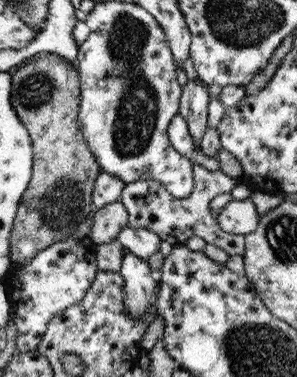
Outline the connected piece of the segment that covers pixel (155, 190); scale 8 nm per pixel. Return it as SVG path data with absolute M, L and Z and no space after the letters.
M202 165L192 166L192 177L192 191L183 198L172 197L158 181L144 180L126 183L122 188L119 202L126 210L127 225L152 230L162 241L167 241L172 246L186 244L190 237L198 236L205 243L219 247L228 256L242 255L244 237L222 231L208 209L208 202L215 195L230 193L234 185L241 182L240 179L228 177L220 170L204 169Z

